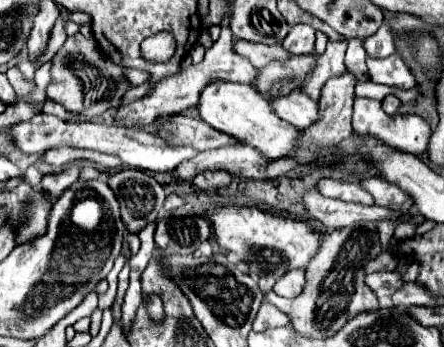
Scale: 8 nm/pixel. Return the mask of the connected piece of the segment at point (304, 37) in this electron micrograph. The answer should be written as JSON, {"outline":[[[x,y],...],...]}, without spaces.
{"outline":[[[299,23],[295,25],[289,35],[283,39],[283,47],[289,49],[293,55],[309,55],[315,51],[315,29]]]}

